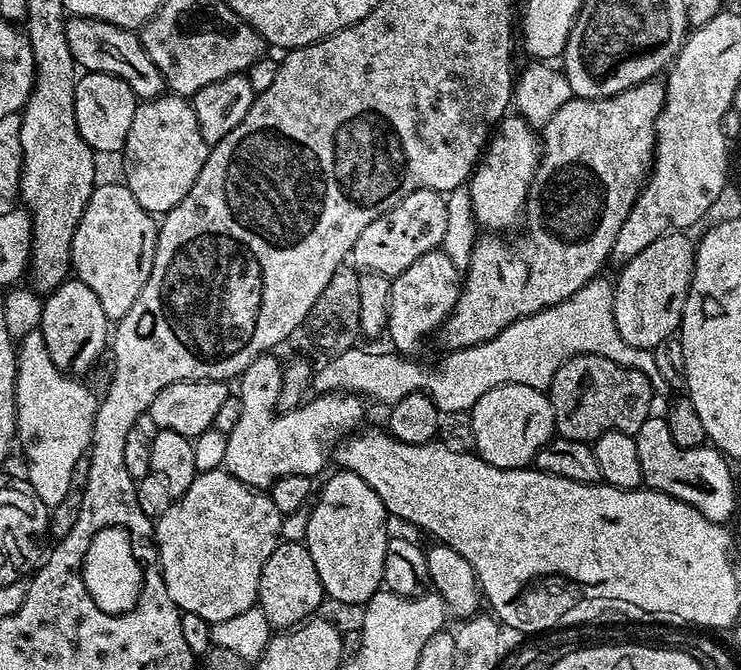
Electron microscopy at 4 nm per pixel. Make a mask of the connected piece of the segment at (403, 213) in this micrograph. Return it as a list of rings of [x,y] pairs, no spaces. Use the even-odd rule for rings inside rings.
[[[414,190],[414,194],[406,194],[406,198],[402,198],[402,202],[398,202],[398,206],[386,210],[386,214],[382,214],[378,218],[374,218],[374,222],[370,222],[370,226],[366,226],[366,230],[362,230],[362,234],[358,234],[358,242],[354,242],[352,247],[351,267],[361,273],[377,272],[391,278],[402,274],[402,270],[406,270],[406,266],[416,262],[422,254],[437,251],[440,240],[446,234],[444,201],[445,197],[434,190]]]

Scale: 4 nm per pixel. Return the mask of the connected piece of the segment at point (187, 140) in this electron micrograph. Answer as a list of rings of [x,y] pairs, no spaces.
[[[161,94],[137,103],[134,122],[130,122],[130,134],[126,134],[122,153],[123,183],[127,184],[130,194],[138,198],[138,206],[147,212],[169,212],[186,198],[186,194],[190,194],[190,186],[194,186],[198,174],[202,174],[209,147],[202,138],[200,123],[191,103],[185,97]]]

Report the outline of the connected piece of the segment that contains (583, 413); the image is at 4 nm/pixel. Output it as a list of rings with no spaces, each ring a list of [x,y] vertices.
[[[577,354],[567,357],[552,375],[546,395],[554,410],[555,435],[565,440],[594,442],[607,432],[635,436],[642,422],[654,412],[654,393],[646,374],[618,366],[618,362],[601,356]]]

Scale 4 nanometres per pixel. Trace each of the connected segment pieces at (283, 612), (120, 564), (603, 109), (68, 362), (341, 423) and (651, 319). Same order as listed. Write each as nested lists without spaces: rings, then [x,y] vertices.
[[[300,542],[277,544],[274,554],[266,558],[266,566],[262,566],[260,579],[258,607],[265,615],[266,622],[276,630],[291,630],[309,619],[315,613],[312,611],[325,600],[324,587],[307,547]]]
[[[102,522],[92,532],[92,606],[98,612],[122,614],[138,610],[144,596],[146,572],[136,552],[136,540],[128,522]]]
[[[653,78],[634,86],[630,90],[622,90],[610,98],[602,98],[601,100],[570,99],[544,124],[542,127],[540,164],[536,167],[536,173],[532,176],[532,184],[528,187],[526,207],[522,213],[522,224],[525,224],[524,236],[518,237],[513,244],[504,240],[508,238],[500,234],[484,234],[477,239],[474,250],[470,254],[470,262],[462,276],[462,287],[458,302],[438,329],[438,337],[440,336],[441,342],[445,344],[445,349],[455,350],[481,344],[497,336],[500,331],[508,328],[515,320],[521,320],[523,316],[533,316],[534,313],[546,310],[550,306],[563,304],[575,292],[585,291],[588,283],[601,275],[603,268],[600,267],[604,263],[607,265],[612,255],[614,238],[618,238],[618,230],[622,230],[622,222],[626,222],[626,214],[630,214],[630,206],[634,206],[634,202],[648,178],[652,167],[652,153],[656,148],[656,119],[662,109],[664,109],[664,84],[659,79]]]
[[[75,278],[65,280],[47,293],[38,330],[46,338],[46,350],[50,350],[54,364],[73,373],[90,371],[110,344],[110,322],[102,314],[102,305],[94,290]]]
[[[265,354],[254,358],[239,376],[240,417],[234,430],[226,433],[228,441],[223,467],[238,478],[238,482],[253,490],[271,489],[275,480],[290,474],[319,477],[337,438],[347,437],[364,414],[363,401],[351,393],[321,393],[293,411],[278,413],[276,403],[282,390],[283,374],[281,361],[274,357]]]
[[[683,231],[670,232],[667,236],[658,238],[658,242],[650,242],[642,254],[630,258],[630,262],[619,269],[620,277],[615,277],[612,293],[614,322],[618,326],[618,334],[622,334],[630,346],[659,349],[659,344],[680,327],[686,294],[692,281],[692,267],[696,261],[693,241],[688,241],[684,236],[687,235]]]

